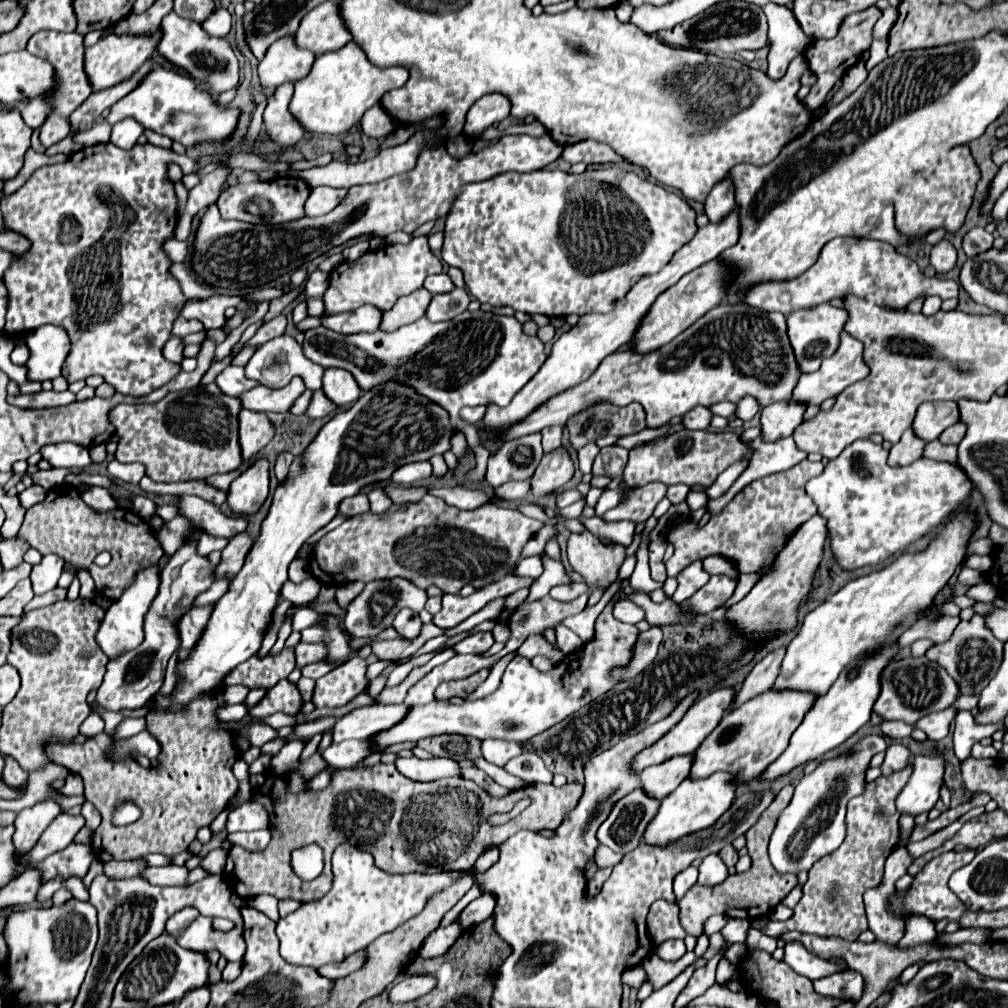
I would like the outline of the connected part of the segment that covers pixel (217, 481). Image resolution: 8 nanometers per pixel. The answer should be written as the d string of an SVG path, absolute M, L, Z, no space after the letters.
M232 470L232 472L226 472L226 474L216 474L216 476L210 476L208 478L208 484L214 484L220 490L228 490L230 482L234 478L238 478L238 476L240 476L240 470Z

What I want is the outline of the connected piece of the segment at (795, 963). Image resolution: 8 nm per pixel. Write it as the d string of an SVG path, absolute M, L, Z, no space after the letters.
M786 944L786 956L784 962L794 968L798 974L810 978L812 982L818 978L826 978L832 976L836 972L842 972L844 966L830 962L830 960L822 960L814 954L810 954L806 948L802 948L800 944Z

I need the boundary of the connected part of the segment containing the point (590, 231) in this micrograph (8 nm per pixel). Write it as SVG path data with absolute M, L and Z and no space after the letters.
M610 166L602 170L592 170L592 172L582 172L582 174L568 174L560 170L536 170L528 174L518 174L518 172L504 172L498 174L486 182L476 182L476 184L464 184L456 200L452 202L448 214L446 214L446 226L444 226L444 246L442 246L442 258L448 266L460 268L466 280L468 292L480 302L480 304L490 304L490 306L510 306L516 312L526 312L526 314L544 314L544 316L568 316L568 314L578 314L584 316L588 312L610 312L614 308L614 302L624 298L626 292L636 284L642 276L650 276L660 272L672 256L692 240L696 234L696 212L688 206L688 202L678 196L672 190L666 190L664 186L658 186L646 178L636 176L636 172L626 172L622 168Z

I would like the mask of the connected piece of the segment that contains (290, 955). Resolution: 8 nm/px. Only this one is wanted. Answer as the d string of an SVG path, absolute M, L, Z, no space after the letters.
M350 844L336 848L332 856L332 872L334 872L334 884L332 884L332 890L324 898L316 902L306 902L296 912L276 922L276 936L280 940L280 956L290 964L320 968L330 962L342 962L346 956L368 946L380 934L392 932L392 928L400 926L410 916L416 916L416 912L424 908L424 900L432 896L432 892L438 892L440 888L452 884L452 880L456 880L456 876L462 874L462 872L436 872L436 874L414 872L414 874L404 874L404 876L392 876L388 872L380 872L380 868L374 866L374 860L372 856L368 856L368 852L360 852L356 846L350 846Z

